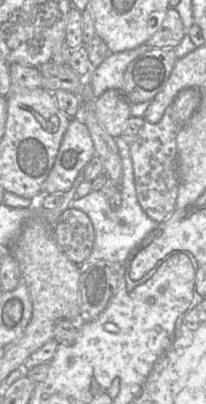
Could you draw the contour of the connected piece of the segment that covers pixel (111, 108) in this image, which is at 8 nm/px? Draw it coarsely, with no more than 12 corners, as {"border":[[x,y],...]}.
{"border":[[109,89],[94,100],[97,119],[120,137],[131,117],[125,94]]}

